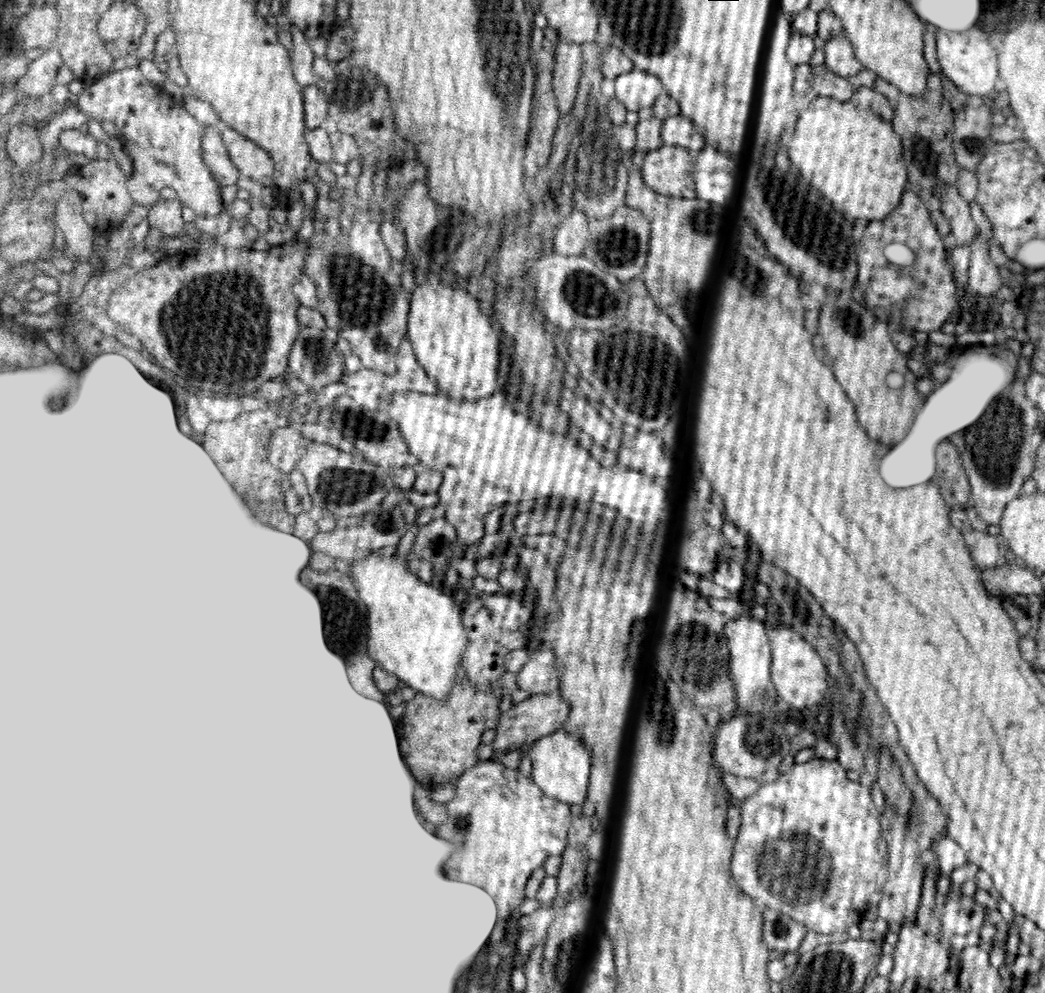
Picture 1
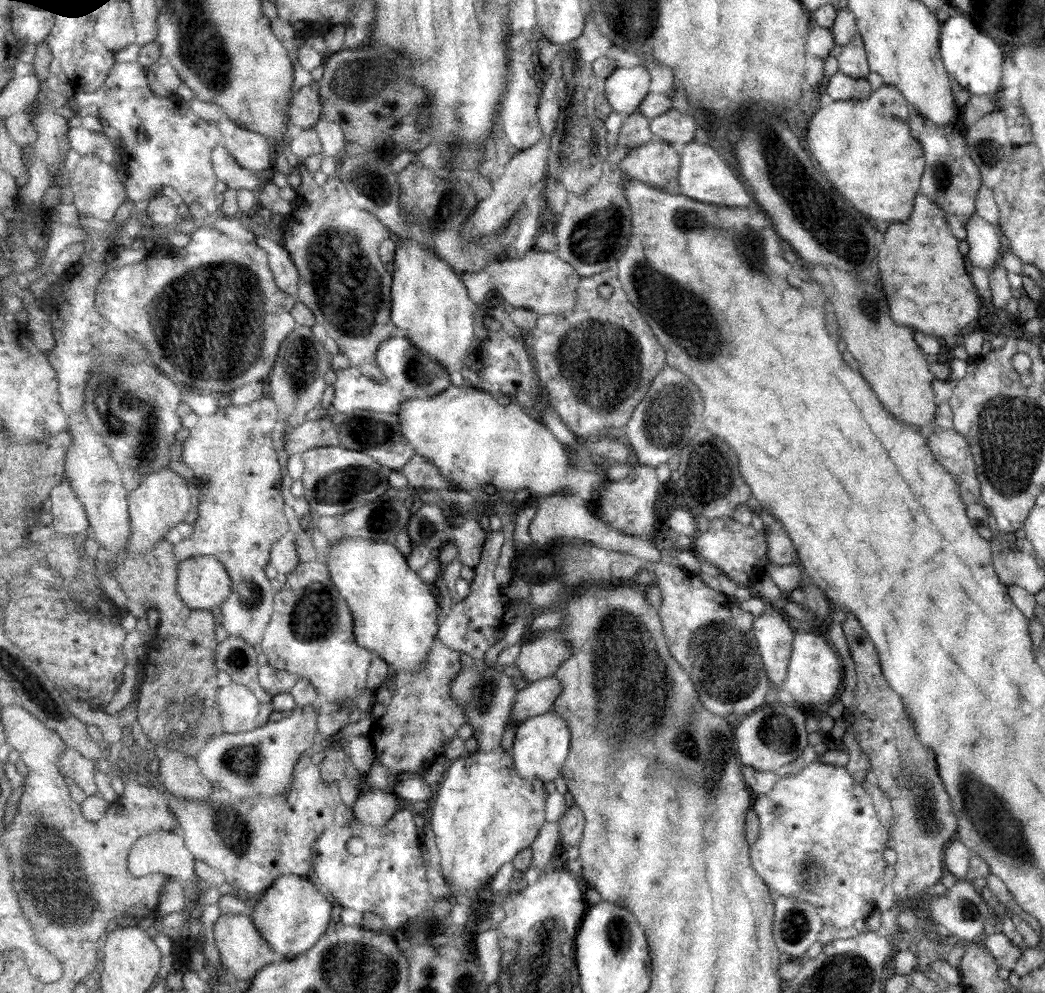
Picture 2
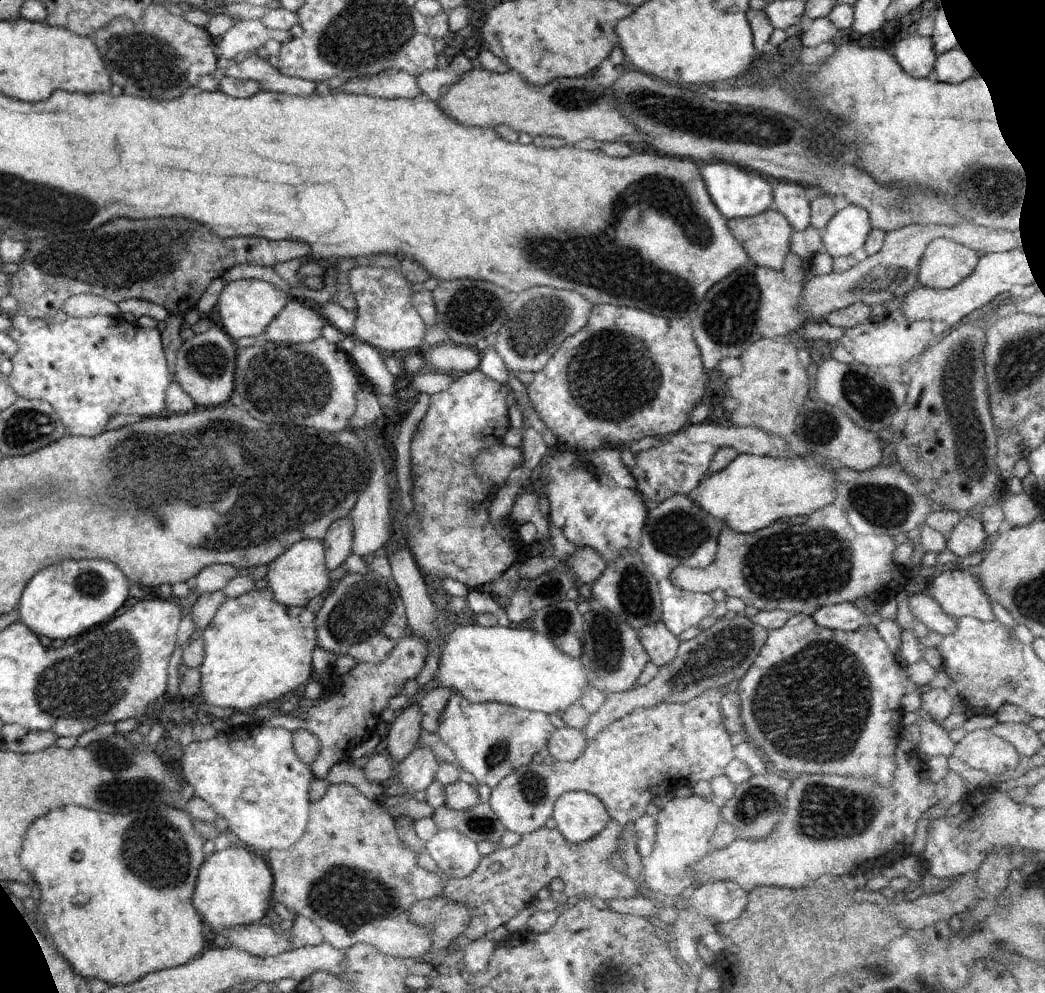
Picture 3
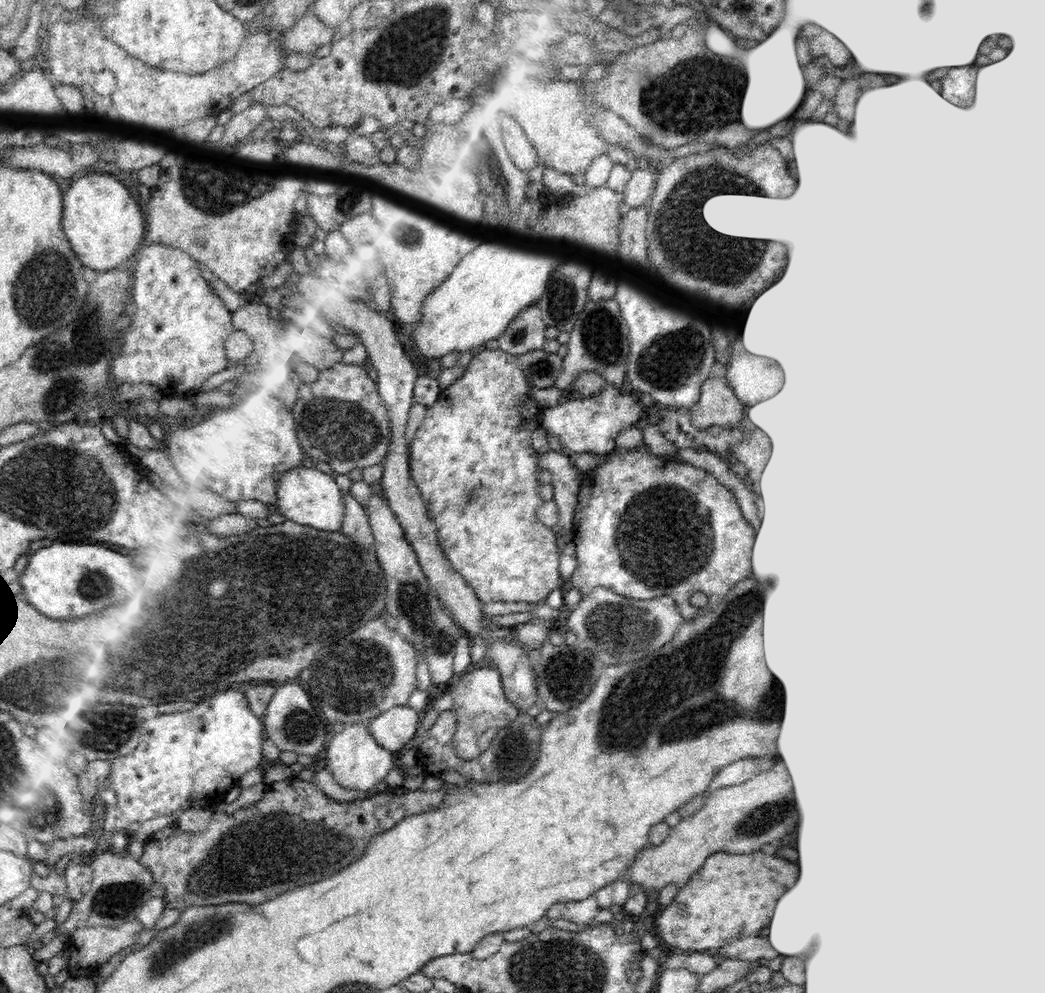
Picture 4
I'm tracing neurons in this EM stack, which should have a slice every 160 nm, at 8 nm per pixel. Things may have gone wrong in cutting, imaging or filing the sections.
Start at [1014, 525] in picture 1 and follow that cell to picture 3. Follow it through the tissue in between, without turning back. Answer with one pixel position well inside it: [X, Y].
[249, 37]

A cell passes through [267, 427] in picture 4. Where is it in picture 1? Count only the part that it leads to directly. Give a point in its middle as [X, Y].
[501, 826]

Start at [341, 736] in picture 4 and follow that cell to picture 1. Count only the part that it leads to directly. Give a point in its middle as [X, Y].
[802, 682]

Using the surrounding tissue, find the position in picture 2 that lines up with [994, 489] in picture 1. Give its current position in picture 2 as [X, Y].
[1008, 492]

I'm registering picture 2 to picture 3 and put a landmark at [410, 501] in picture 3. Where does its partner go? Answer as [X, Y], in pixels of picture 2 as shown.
[565, 600]

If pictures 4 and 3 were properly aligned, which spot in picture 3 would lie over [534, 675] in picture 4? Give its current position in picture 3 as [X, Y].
[450, 312]

